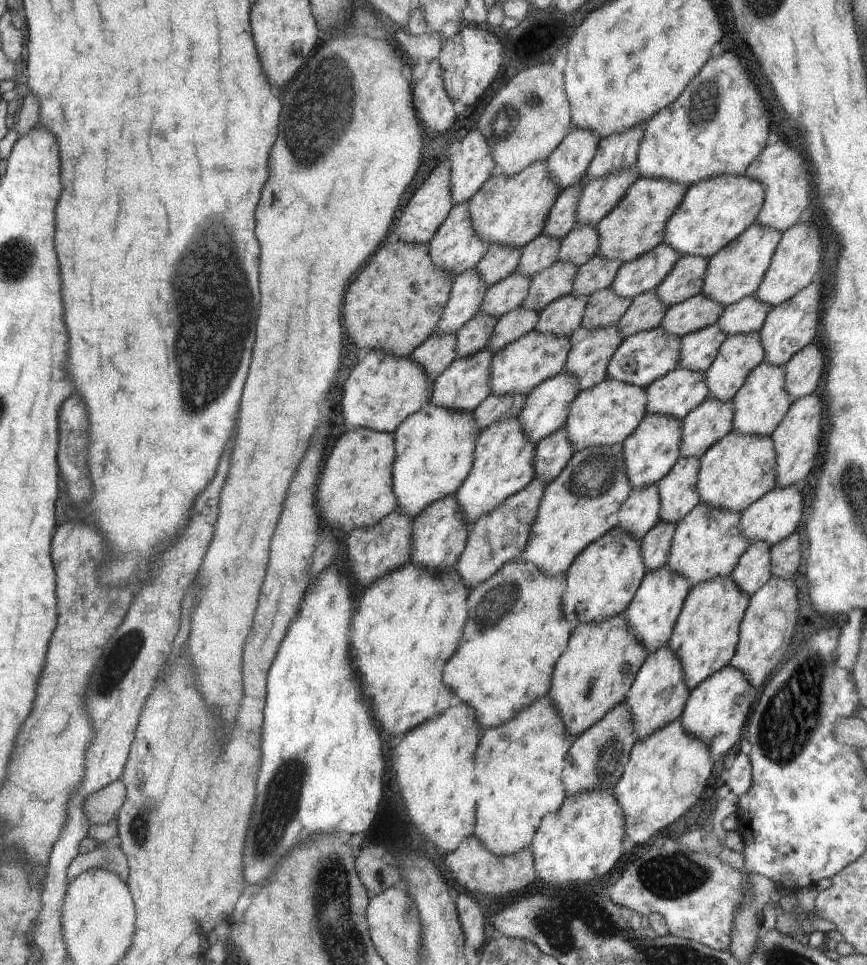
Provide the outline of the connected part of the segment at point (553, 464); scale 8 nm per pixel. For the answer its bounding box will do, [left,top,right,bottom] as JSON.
[535,428,576,483]

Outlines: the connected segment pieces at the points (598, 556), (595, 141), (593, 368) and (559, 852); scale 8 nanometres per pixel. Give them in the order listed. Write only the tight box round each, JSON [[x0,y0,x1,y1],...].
[[563,526,647,626],[545,127,600,190],[564,325,625,391],[532,789,625,884]]

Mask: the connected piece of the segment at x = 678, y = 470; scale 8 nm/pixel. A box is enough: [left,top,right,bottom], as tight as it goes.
[658,456,701,524]

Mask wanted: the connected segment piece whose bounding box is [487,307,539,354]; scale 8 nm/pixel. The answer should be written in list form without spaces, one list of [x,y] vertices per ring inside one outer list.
[[[518,307],[508,311],[498,319],[495,326],[495,332],[492,333],[491,340],[488,341],[487,348],[492,354],[498,352],[501,348],[509,345],[517,338],[528,334],[535,328],[539,313],[532,309]]]

